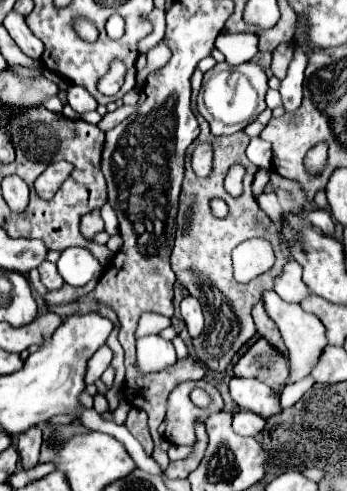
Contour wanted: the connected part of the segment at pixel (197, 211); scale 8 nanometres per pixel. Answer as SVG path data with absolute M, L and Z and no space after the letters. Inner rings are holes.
M193 105L193 111L201 125L201 135L191 145L187 159L185 159L185 179L183 179L183 191L181 191L181 199L179 199L177 235L175 235L175 245L171 251L171 267L177 275L177 281L203 305L205 329L197 339L193 339L193 347L197 351L195 357L199 361L203 361L209 369L223 373L227 369L227 365L231 363L231 359L239 353L239 349L257 333L253 317L251 317L251 309L255 303L259 303L263 291L273 289L273 279L281 273L281 267L287 263L287 257L281 253L279 231L277 231L275 223L259 207L257 197L253 195L253 189L251 189L251 183L253 183L259 167L253 165L245 155L245 149L249 145L249 135L245 131L237 131L235 135L215 137L215 135L211 135L209 125L205 123L205 119L201 119L195 105ZM201 143L209 143L213 147L213 171L209 177L203 177L203 179L197 177L191 167L191 153ZM235 163L241 163L247 169L247 175L243 179L245 193L241 197L231 197L223 187L223 179L225 179L229 167ZM215 197L225 199L225 203L229 205L229 213L223 219L217 219L209 207L211 199L215 199ZM253 237L263 237L273 245L275 265L267 273L253 279L251 283L243 285L243 283L237 283L233 277L231 251L239 243L253 239Z

